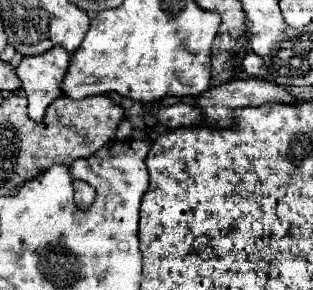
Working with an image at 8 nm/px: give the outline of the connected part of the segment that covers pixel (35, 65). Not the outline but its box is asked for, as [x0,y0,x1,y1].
[17,48,69,122]

